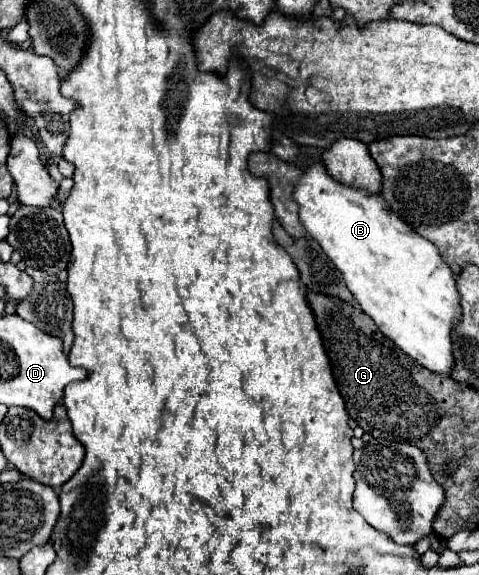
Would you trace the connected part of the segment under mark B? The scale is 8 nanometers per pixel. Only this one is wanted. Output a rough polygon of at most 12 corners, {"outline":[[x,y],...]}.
{"outline":[[307,161],[301,225],[363,313],[451,373],[461,309],[437,247]]}

